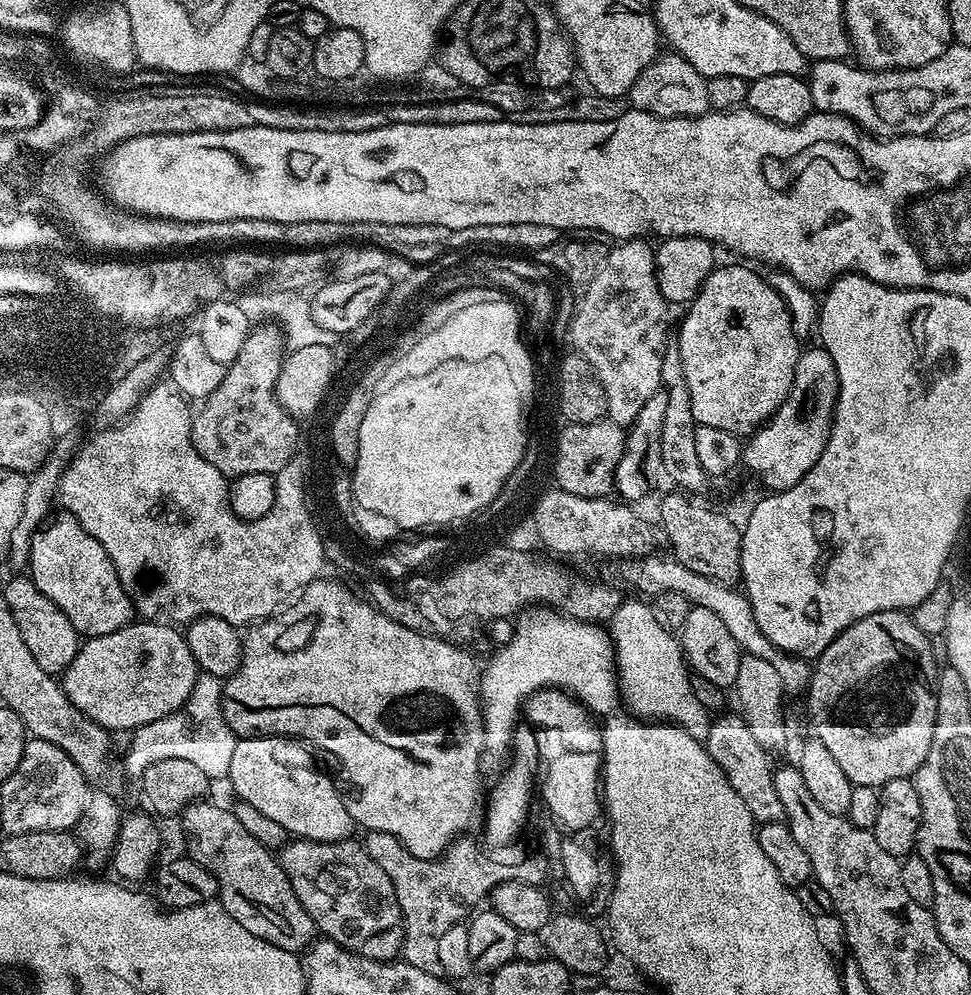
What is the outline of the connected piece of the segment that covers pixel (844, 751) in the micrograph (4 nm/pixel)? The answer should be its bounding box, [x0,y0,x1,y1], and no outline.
[806,608,938,789]

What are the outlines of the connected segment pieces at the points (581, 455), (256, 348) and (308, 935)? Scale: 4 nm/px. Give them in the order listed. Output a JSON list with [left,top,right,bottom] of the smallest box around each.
[[558,418,625,500],[192,322,298,478],[182,800,318,953]]

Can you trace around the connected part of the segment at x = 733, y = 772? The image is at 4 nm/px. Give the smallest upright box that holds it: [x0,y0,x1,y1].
[706,714,785,825]

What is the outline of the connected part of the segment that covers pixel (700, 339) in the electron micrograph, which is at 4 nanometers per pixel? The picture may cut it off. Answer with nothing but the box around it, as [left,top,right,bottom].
[678,262,802,438]

